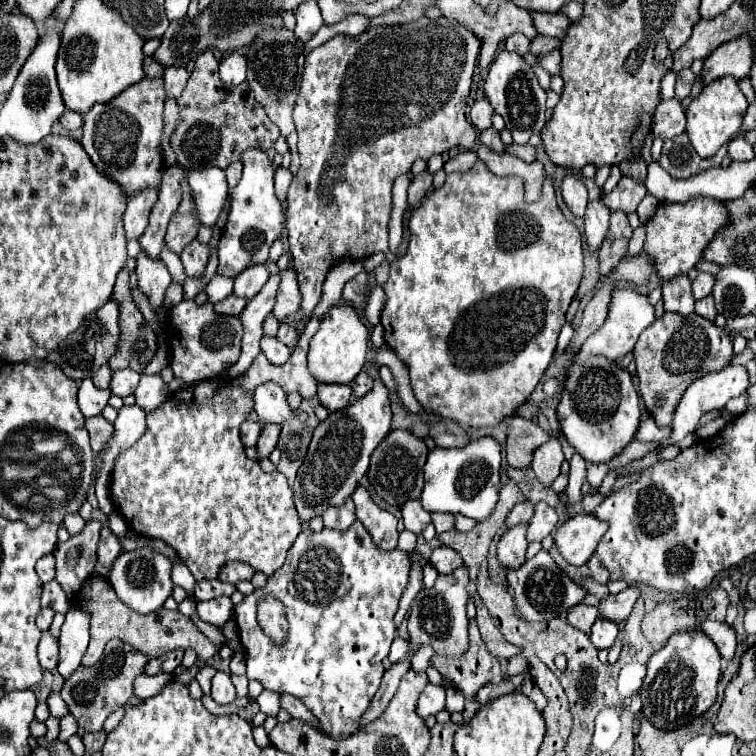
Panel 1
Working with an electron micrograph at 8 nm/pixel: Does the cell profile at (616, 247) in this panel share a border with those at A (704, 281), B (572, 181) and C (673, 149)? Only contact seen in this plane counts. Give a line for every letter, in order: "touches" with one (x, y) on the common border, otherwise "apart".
A: apart
B: apart
C: apart

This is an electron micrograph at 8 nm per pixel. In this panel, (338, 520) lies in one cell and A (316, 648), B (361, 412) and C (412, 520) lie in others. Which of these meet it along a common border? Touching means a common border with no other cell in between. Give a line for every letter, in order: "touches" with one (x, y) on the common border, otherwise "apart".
A: touches (338, 529)
B: touches (335, 504)
C: apart

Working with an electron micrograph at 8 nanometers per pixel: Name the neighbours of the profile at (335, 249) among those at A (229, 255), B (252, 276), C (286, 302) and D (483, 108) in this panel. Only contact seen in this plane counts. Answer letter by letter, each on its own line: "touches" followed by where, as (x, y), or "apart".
A: touches (285, 217)
B: apart
C: touches (300, 294)
D: touches (472, 124)

